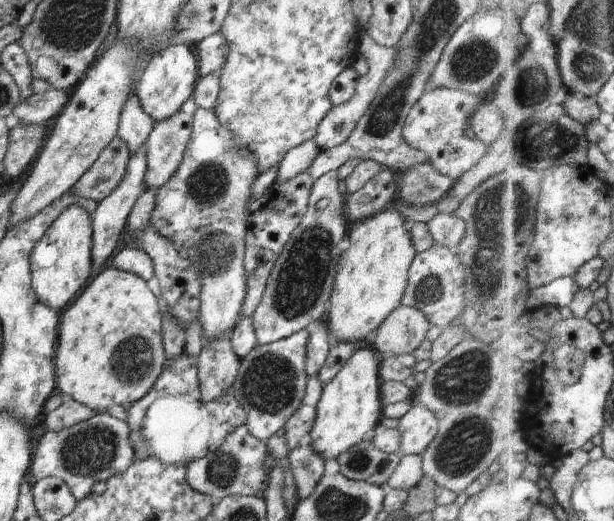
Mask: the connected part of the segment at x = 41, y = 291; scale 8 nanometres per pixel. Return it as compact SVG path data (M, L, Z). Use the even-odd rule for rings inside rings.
M70 204L60 215L52 221L45 229L45 234L36 242L30 254L30 263L32 270L32 285L36 292L37 298L42 304L54 308L64 310L68 303L72 303L72 299L82 291L82 288L88 283L88 277L92 273L91 249L92 228L91 216L86 213L83 207L78 204Z

